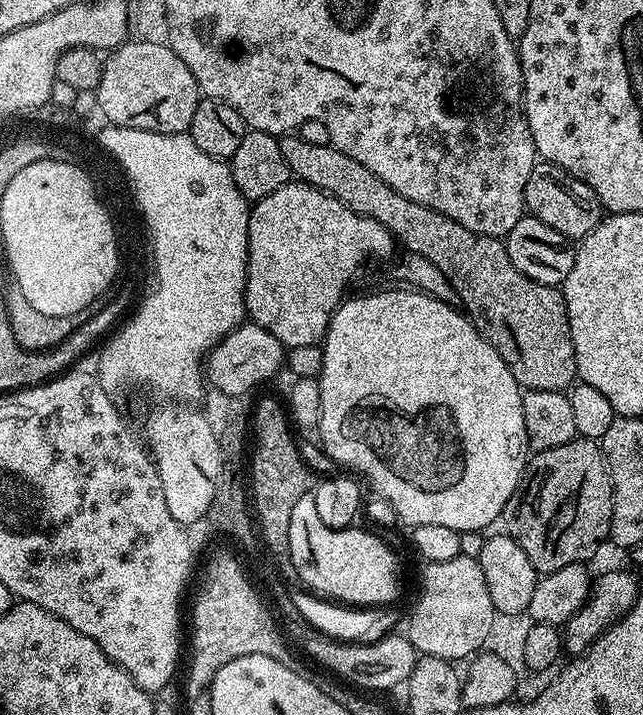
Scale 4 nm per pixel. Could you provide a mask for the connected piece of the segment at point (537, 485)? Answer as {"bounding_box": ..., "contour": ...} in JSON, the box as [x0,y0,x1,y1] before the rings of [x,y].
{"bounding_box":[502,438,612,574],"contour":[[[577,438],[566,442],[566,446],[554,446],[554,450],[542,450],[535,453],[529,459],[528,465],[524,467],[524,477],[520,480],[520,484],[514,490],[514,494],[506,502],[504,514],[502,517],[503,531],[510,538],[514,538],[514,542],[518,542],[518,546],[522,546],[522,550],[526,550],[526,558],[530,558],[530,562],[536,568],[537,573],[547,574],[554,570],[562,570],[562,566],[570,566],[571,564],[584,564],[595,554],[600,548],[600,543],[608,540],[608,531],[610,530],[610,518],[612,517],[612,479],[608,473],[608,463],[604,461],[604,454],[600,451],[600,445],[594,440],[585,440]]]}

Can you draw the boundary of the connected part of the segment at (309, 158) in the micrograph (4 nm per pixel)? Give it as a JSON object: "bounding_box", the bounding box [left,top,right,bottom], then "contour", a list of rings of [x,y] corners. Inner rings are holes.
{"bounding_box":[279,134,576,392],"contour":[[[285,134],[279,137],[282,158],[286,158],[286,166],[290,166],[293,177],[299,183],[309,184],[315,188],[329,192],[338,198],[350,210],[354,210],[359,216],[374,218],[397,241],[400,240],[409,252],[422,254],[422,258],[430,258],[438,270],[450,282],[452,289],[456,291],[459,307],[473,321],[477,330],[484,335],[486,342],[498,350],[498,354],[506,363],[510,374],[520,383],[521,389],[533,392],[534,390],[554,390],[564,392],[571,389],[576,375],[576,359],[574,358],[574,346],[570,338],[570,322],[568,311],[564,305],[564,293],[559,287],[542,282],[534,282],[534,278],[526,278],[514,262],[510,262],[508,245],[503,239],[494,236],[479,236],[474,230],[466,230],[454,218],[446,218],[438,210],[430,210],[430,206],[422,206],[394,190],[374,170],[366,170],[362,162],[354,162],[350,154],[342,154],[342,150],[326,146],[314,146],[306,142],[298,134]]]}

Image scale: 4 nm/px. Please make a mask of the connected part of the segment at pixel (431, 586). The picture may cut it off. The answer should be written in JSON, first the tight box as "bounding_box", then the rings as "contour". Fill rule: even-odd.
{"bounding_box":[408,555,497,662],"contour":[[[460,555],[450,558],[450,562],[425,563],[423,567],[420,597],[408,616],[408,641],[420,656],[451,662],[475,657],[487,645],[490,626],[497,614],[494,602],[490,602],[490,590],[486,587],[479,559]]]}

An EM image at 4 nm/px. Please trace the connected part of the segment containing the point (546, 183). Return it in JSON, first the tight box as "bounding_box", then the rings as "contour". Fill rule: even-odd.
{"bounding_box":[524,162,602,242],"contour":[[[537,162],[530,178],[526,178],[524,207],[527,215],[538,218],[538,222],[546,222],[550,230],[558,230],[558,234],[573,242],[583,240],[602,219],[600,199],[594,190],[566,170],[547,162]]]}

